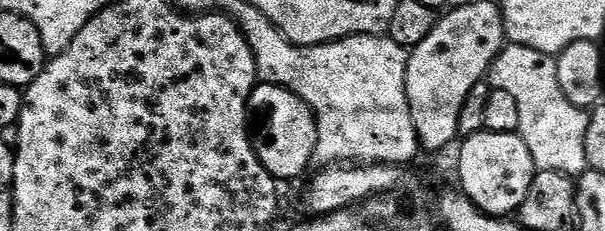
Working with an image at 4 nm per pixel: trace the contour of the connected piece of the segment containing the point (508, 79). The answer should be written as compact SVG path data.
M509 42L500 56L492 62L487 82L502 93L510 93L518 105L518 134L526 141L537 171L553 171L579 177L589 170L586 157L586 129L589 112L566 101L562 85L558 85L556 60L538 49Z

